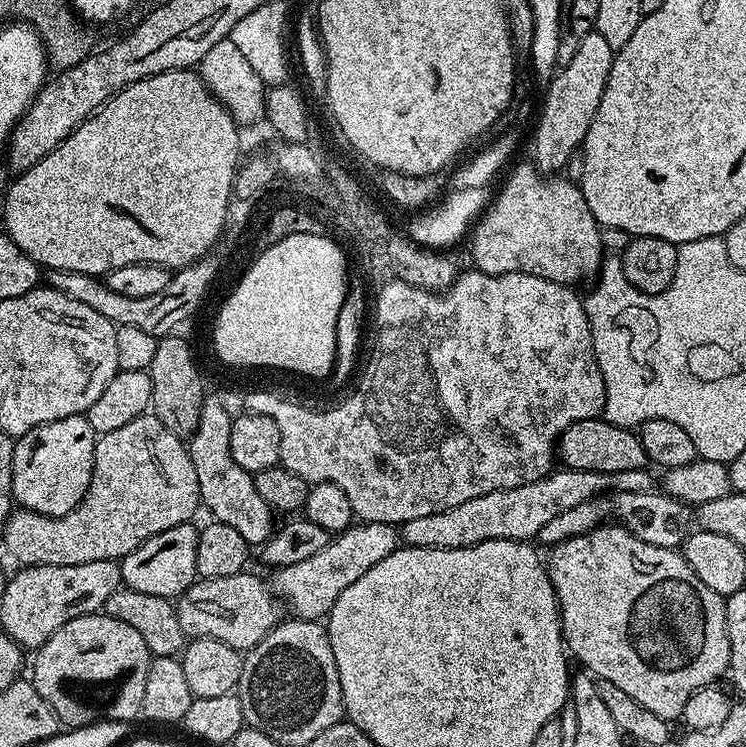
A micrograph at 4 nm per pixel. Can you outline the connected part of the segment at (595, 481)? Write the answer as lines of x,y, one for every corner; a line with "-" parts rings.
648,468
638,470
622,470
621,472
591,472
590,470
553,470
538,482
530,482
526,486
514,486
510,490
494,490
490,494
482,494
482,498
470,498
470,502
462,502
462,506
449,508
447,512
425,514
422,518
410,518
410,522
399,525
398,536
409,548
469,548
487,540
523,540
531,541
539,537
542,526
550,522
562,510
570,510
570,506
578,506
578,502
599,497
601,494
617,492
650,492
657,487
658,480
651,476

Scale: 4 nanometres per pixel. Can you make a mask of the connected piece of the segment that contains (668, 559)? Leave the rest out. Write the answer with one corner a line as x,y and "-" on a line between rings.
605,522
599,528
590,530
586,534
575,536
566,542
555,545
554,552
556,552
556,569
553,567
550,575
556,591
556,600
560,603
560,630
564,634
564,643
571,659
575,663
577,660
580,666
587,669
591,675
618,686
618,690
630,694
630,698
634,698
634,702
642,702
642,706
646,706
646,710
654,710
654,714
672,722
675,721
675,716
676,719
683,717
686,702
695,691
708,685
715,685
719,681
719,676
723,672
725,675
729,671
730,638
726,630
725,597
710,590
710,586
706,586
706,582
702,582
702,578
698,578
698,574
694,574
692,567
687,564
677,549
650,546
650,542
642,542
642,538
621,528
619,523

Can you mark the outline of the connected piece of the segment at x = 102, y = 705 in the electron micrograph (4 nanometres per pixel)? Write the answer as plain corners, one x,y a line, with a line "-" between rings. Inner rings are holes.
91,612
89,616
79,616
70,622
66,622
66,626
62,626
55,632
41,648
35,649
34,656
36,661
32,664
32,673
30,679
34,690
38,690
38,694
42,694
42,698
46,698
46,702
54,710
54,714
60,719
61,725
68,728
84,728
87,724
97,724
100,720
126,720
135,721
135,716
139,717
142,712
142,697
146,695
146,674
150,674
150,666
153,662
153,655
149,652
146,642
142,638
142,634
138,634
138,630
126,626
126,622
118,622
118,618
110,618
100,612

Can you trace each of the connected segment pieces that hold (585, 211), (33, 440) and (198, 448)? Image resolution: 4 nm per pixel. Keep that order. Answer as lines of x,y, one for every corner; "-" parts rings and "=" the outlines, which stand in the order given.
527,163
518,165
512,173
508,172
503,177
504,185
499,185
494,199
471,229
470,241
472,240
472,260
476,263
473,264
475,271
495,276
525,272
569,286
576,286
579,280
591,281
599,273
600,265
606,259
606,251
604,252
604,240
600,237
602,226
594,218
590,206
586,206
584,191
580,189
579,183
556,180
560,178
545,178
535,163
=
87,415
58,418
42,426
34,426
26,435
15,441
14,462
12,463
12,498
21,509
37,512
43,516
65,516
82,502
90,486
94,470
94,450
98,433
90,426
=
209,395
201,410
198,426
187,441
190,462
194,462
194,474
198,474
198,490
203,507
212,511
211,519
238,530
249,546
267,542
274,531
272,507
258,494
252,481
253,473
242,470
230,454
230,426
234,416
222,406
219,395

